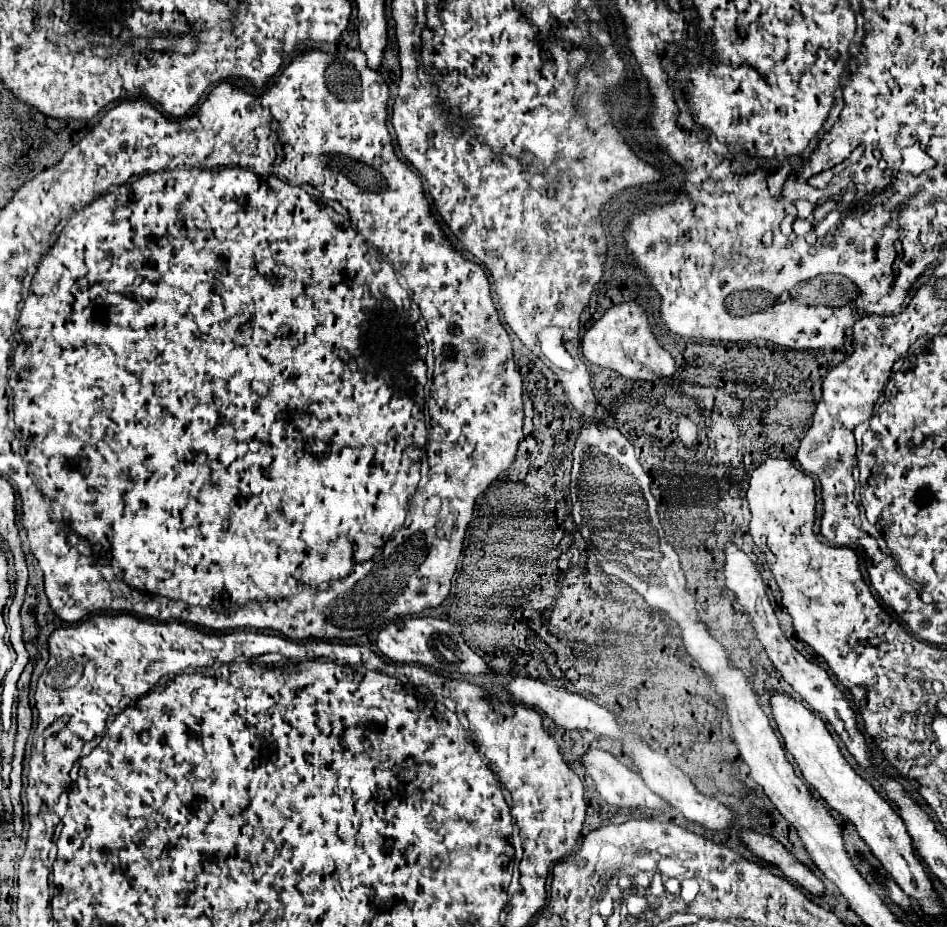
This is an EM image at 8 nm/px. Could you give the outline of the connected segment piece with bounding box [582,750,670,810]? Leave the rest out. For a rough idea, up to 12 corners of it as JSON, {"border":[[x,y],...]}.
{"border":[[590,750],[584,768],[608,804],[670,808],[624,762]]}

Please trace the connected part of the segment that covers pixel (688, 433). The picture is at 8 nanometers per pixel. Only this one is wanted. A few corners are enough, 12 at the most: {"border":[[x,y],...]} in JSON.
{"border":[[688,416],[678,418],[678,434],[684,444],[696,440],[698,428]]}

